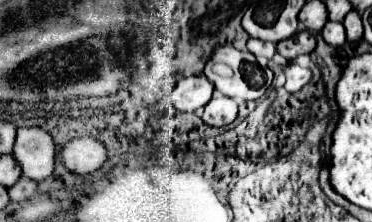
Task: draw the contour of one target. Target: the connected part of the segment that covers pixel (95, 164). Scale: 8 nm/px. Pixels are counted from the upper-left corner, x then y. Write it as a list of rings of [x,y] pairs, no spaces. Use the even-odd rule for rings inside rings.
[[[81,136],[67,142],[61,158],[67,170],[77,174],[89,174],[101,168],[101,164],[107,160],[107,150],[101,140],[93,136]]]

